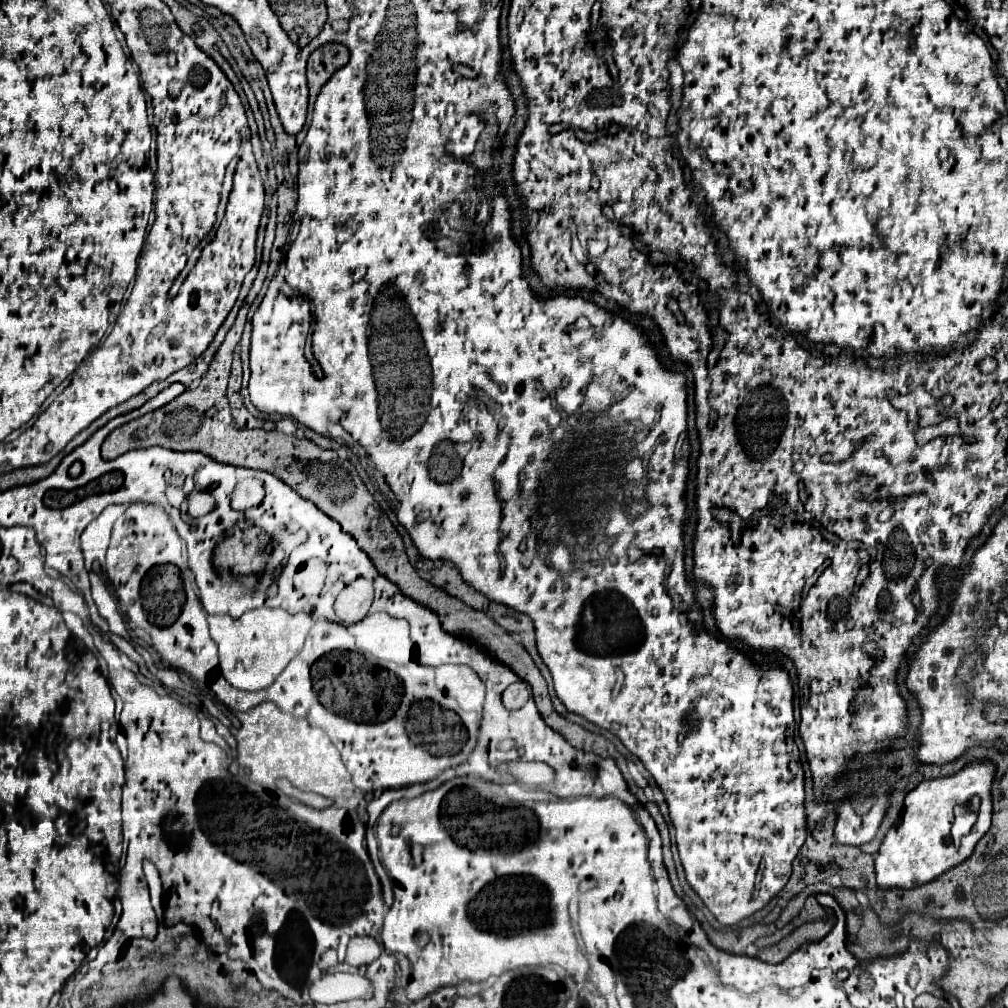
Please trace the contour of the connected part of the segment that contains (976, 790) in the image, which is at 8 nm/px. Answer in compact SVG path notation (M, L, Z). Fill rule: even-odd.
M974 762L974 764L968 764L964 770L960 770L954 776L924 780L912 792L908 792L900 818L884 836L882 846L876 854L878 886L882 890L894 890L894 888L910 890L910 888L916 888L916 886L936 880L938 876L946 874L948 870L952 870L954 866L958 866L966 858L970 858L970 854L974 852L974 846L990 828L992 780L994 780L994 764ZM974 796L980 798L980 806L976 812L976 824L972 826L972 830L966 836L960 838L960 844L956 848L956 844L950 836L950 828L954 822L952 810L956 804L966 804L964 808L970 808Z

